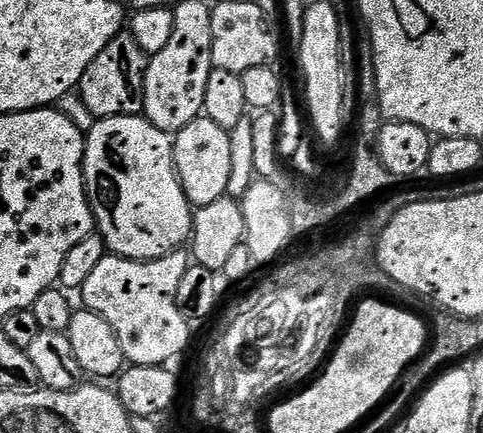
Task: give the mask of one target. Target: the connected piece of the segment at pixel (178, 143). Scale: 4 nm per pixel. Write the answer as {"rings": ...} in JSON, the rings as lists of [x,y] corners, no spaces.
{"rings":[[[207,116],[196,117],[173,137],[173,158],[177,178],[190,205],[200,207],[207,203],[215,203],[215,199],[226,196],[227,183],[231,179],[229,130],[219,127],[219,123],[211,123]]]}

